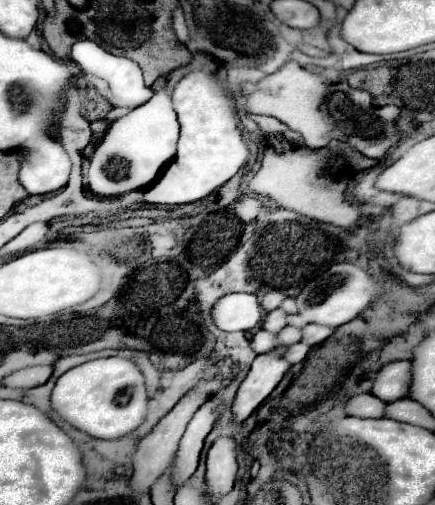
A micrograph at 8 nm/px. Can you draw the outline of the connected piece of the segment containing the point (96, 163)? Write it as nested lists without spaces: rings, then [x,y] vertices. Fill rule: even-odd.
[[[156,102],[144,104],[140,116],[138,108],[134,108],[130,114],[114,120],[90,160],[90,190],[100,198],[112,198],[146,188],[150,182],[154,182],[160,168],[174,158],[178,128],[180,126],[176,114],[172,110],[168,114],[168,110],[164,110],[164,106]]]

